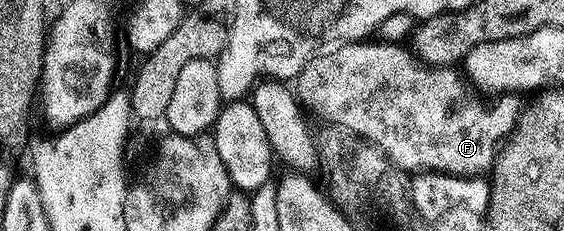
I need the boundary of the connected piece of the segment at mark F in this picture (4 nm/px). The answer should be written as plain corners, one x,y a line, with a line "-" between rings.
358,41
334,47
337,55
332,55
329,49
322,51
325,59
320,59
318,54
312,56
295,80
298,104
311,116
314,111
321,111
321,95
329,95
329,99
325,99
325,111
329,111
329,121
337,119
333,126
340,128
343,123
349,123
349,133
374,143
394,168
402,167
408,173
484,176
493,166
499,144
516,126
521,111
518,96
502,94
494,107
480,107
465,92
466,80
460,74
457,76
452,66
428,66
420,62
412,50
403,48
396,43

